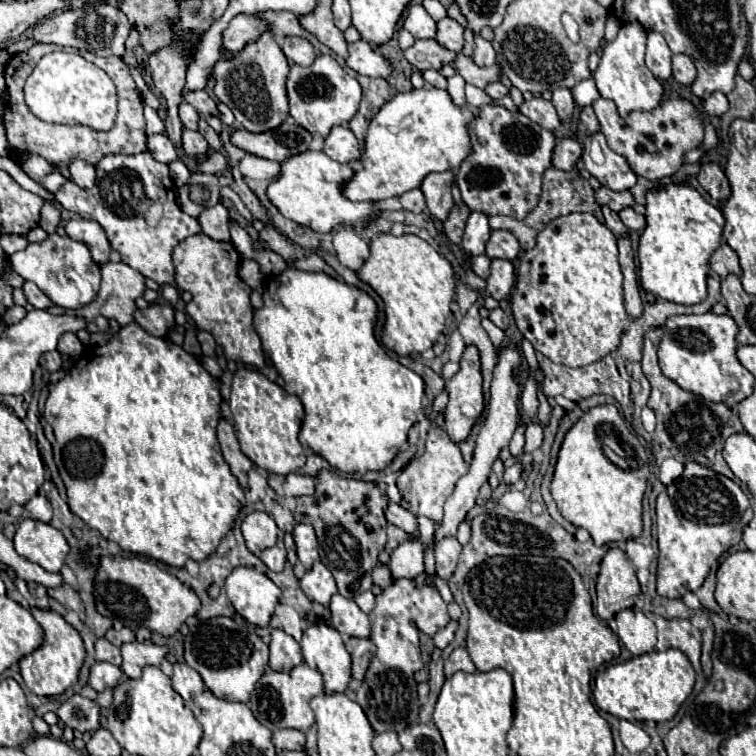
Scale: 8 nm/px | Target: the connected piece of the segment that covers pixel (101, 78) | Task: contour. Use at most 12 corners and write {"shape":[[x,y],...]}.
{"shape":[[79,54],[43,56],[25,104],[43,122],[115,126],[113,80]]}

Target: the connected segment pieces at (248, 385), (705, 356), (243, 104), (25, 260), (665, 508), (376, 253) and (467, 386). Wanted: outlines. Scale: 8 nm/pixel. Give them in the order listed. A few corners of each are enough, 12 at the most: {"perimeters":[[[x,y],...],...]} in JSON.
{"perimeters":[[[261,372],[233,376],[241,452],[273,474],[305,466],[303,404]],[[729,314],[671,316],[659,366],[733,406],[755,388]],[[273,34],[213,68],[215,94],[249,132],[289,116],[289,64]],[[49,234],[9,256],[21,278],[57,306],[81,308],[57,274],[73,270],[99,290],[101,270],[83,242]],[[697,462],[656,499],[657,594],[695,592],[753,510]],[[379,234],[357,272],[385,302],[383,344],[429,350],[455,270],[413,234]],[[467,346],[449,380],[445,430],[463,442],[483,412],[481,362]]]}

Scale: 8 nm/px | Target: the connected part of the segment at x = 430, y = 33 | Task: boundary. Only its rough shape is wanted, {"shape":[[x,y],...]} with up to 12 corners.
{"shape":[[411,6],[405,30],[435,38],[437,24],[423,6]]}

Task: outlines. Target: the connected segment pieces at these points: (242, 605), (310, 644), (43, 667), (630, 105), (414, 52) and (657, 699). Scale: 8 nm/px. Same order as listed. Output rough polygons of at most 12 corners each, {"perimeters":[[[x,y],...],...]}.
{"perimeters":[[[253,568],[227,576],[227,598],[253,626],[269,626],[281,590]],[[311,624],[301,638],[305,664],[325,692],[343,692],[351,656],[341,634]],[[31,608],[45,644],[21,660],[37,696],[79,678],[83,640],[57,612]],[[623,24],[593,74],[621,116],[655,110],[661,82],[645,66],[647,32]],[[415,40],[405,58],[421,72],[441,70],[455,52],[437,40]],[[681,650],[605,668],[595,704],[629,722],[671,720],[695,684]]]}

